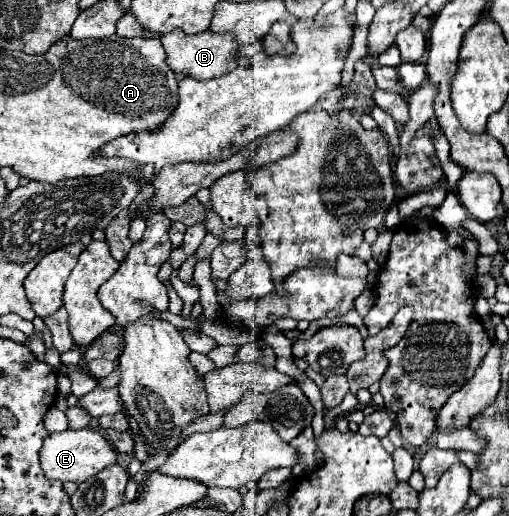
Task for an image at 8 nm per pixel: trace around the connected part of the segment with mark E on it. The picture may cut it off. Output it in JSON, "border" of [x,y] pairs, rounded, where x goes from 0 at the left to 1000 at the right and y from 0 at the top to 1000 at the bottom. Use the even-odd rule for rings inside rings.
{"border":[[[177,826],[161,833],[126,833],[126,837],[106,837],[86,853],[86,864],[79,872],[79,899],[94,930],[161,938],[169,926],[193,919],[208,903],[228,899],[228,872],[193,833]]]}

